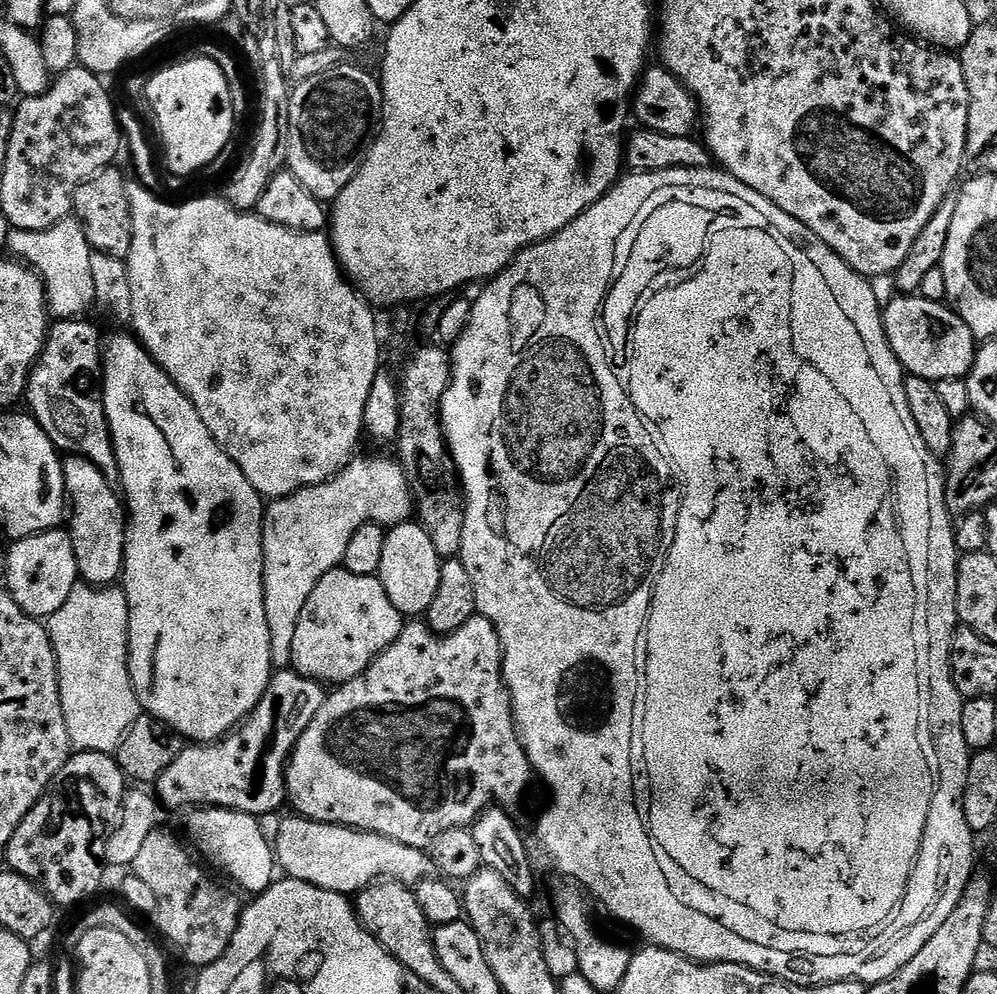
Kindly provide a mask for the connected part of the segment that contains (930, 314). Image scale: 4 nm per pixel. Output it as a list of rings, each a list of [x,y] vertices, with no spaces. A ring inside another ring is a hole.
[[[896,294],[893,300],[883,305],[884,329],[886,338],[898,358],[898,362],[904,367],[905,373],[918,378],[926,378],[930,381],[938,380],[962,380],[967,377],[968,371],[974,366],[978,341],[972,335],[970,326],[962,322],[962,318],[952,311],[947,303],[938,300],[927,300],[919,294]]]

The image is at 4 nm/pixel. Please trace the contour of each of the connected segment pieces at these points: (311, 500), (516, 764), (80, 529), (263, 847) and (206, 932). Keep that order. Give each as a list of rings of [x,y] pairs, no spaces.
[[[357,455],[347,466],[340,471],[332,480],[326,484],[319,484],[313,488],[303,488],[294,493],[293,496],[283,496],[280,500],[271,501],[264,509],[264,601],[266,602],[266,622],[270,626],[270,654],[272,655],[272,667],[276,670],[284,670],[291,665],[292,651],[294,650],[294,630],[298,627],[298,618],[302,614],[302,606],[306,606],[306,598],[314,594],[314,586],[322,582],[322,578],[330,570],[341,567],[346,554],[346,546],[350,542],[350,537],[354,535],[354,530],[363,524],[383,524],[385,526],[395,526],[407,524],[414,516],[414,493],[410,487],[410,477],[404,472],[403,464],[392,460],[388,456],[363,456]]]
[[[475,615],[470,618],[470,622],[466,622],[466,626],[462,626],[458,630],[454,630],[449,636],[437,636],[427,623],[424,622],[408,622],[405,623],[404,629],[398,634],[398,638],[385,650],[377,660],[368,667],[358,678],[354,678],[350,682],[339,685],[335,689],[336,692],[327,697],[322,706],[322,710],[318,710],[318,714],[314,714],[314,722],[310,722],[310,726],[306,726],[306,730],[302,734],[302,738],[298,738],[296,748],[292,751],[292,756],[288,760],[288,767],[286,775],[288,778],[288,798],[287,803],[292,804],[291,811],[295,815],[306,819],[313,820],[319,824],[340,824],[344,828],[357,828],[360,832],[373,832],[374,834],[382,834],[386,838],[390,838],[394,842],[400,842],[411,848],[427,849],[434,842],[434,838],[438,838],[438,834],[446,834],[446,830],[454,830],[455,828],[466,828],[471,826],[476,817],[486,808],[493,806],[511,806],[516,804],[528,792],[528,787],[531,786],[532,780],[534,781],[534,773],[532,771],[532,763],[528,761],[526,750],[522,746],[520,736],[516,732],[516,719],[512,716],[512,699],[508,693],[508,688],[504,684],[504,652],[500,648],[500,639],[494,630],[491,622],[482,615]]]
[[[69,455],[63,461],[64,466],[64,490],[67,499],[70,501],[70,535],[74,554],[76,555],[76,565],[80,571],[79,579],[83,583],[93,586],[112,586],[121,579],[124,571],[124,547],[126,546],[126,508],[118,495],[117,489],[88,460],[81,456]]]
[[[215,806],[193,811],[189,816],[192,817],[188,820],[188,836],[193,846],[205,856],[203,859],[213,869],[221,868],[237,889],[245,888],[251,894],[259,894],[274,883],[274,848],[269,837],[268,840],[264,837],[260,829],[261,821],[257,817]]]
[[[157,830],[146,838],[138,858],[134,858],[130,866],[130,872],[154,890],[154,919],[161,934],[184,955],[186,963],[197,964],[197,969],[203,970],[226,954],[238,930],[242,903],[231,887],[228,889],[216,884],[215,878],[208,876],[209,869],[200,864],[195,864],[184,853],[183,846],[170,833]]]

